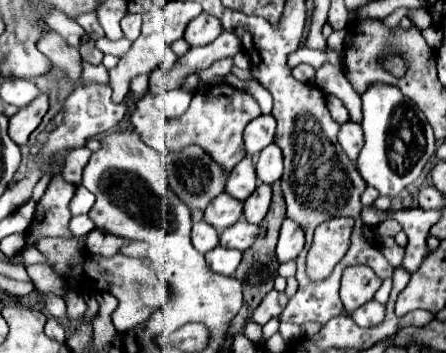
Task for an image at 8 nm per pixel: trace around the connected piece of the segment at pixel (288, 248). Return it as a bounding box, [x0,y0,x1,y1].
[276,218,304,262]

